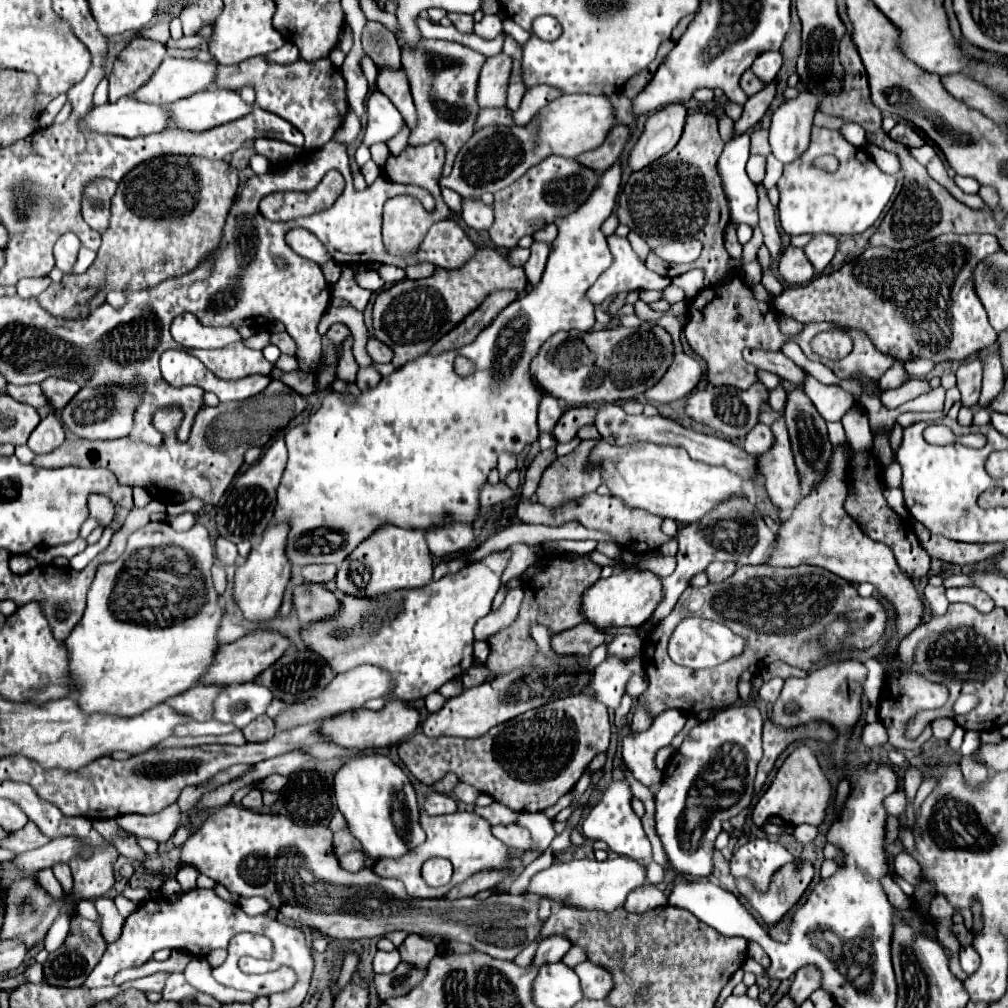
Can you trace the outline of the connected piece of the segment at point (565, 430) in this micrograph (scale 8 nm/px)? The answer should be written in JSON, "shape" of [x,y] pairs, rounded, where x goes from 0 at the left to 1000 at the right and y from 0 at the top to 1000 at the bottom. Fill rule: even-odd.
{"shape":[[[566,403],[553,419],[551,427],[549,427],[549,433],[553,437],[553,440],[561,440],[564,438],[566,435],[570,435],[572,427],[580,421],[586,421],[588,419],[588,413],[590,413],[590,405],[586,403]]]}

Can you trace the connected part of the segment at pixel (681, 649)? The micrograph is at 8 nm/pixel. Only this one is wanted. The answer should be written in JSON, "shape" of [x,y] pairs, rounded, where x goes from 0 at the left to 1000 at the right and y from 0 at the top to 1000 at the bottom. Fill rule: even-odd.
{"shape":[[[688,611],[688,613],[678,615],[670,623],[666,637],[664,637],[664,651],[674,661],[693,665],[693,663],[707,663],[707,661],[721,657],[721,655],[733,651],[733,647],[737,647],[737,643],[739,643],[737,631],[727,629],[721,621],[717,621],[713,617],[705,617],[705,615],[697,615],[697,613]]]}

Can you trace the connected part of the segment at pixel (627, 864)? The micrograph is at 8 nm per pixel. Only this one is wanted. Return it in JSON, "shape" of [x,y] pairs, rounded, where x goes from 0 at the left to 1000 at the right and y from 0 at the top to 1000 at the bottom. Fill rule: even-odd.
{"shape":[[[606,849],[598,855],[592,853],[566,853],[566,855],[553,855],[543,863],[533,865],[527,871],[523,881],[525,887],[543,889],[551,895],[564,891],[564,897],[574,901],[594,901],[606,905],[612,899],[620,897],[620,891],[626,883],[638,879],[642,873],[642,857],[636,853],[626,853],[620,849]]]}

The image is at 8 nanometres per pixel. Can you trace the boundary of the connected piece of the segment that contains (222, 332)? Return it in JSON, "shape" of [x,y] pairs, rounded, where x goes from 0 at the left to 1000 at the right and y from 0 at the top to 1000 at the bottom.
{"shape":[[[180,312],[170,321],[170,331],[176,341],[184,345],[205,345],[215,347],[223,345],[229,339],[237,339],[235,327],[229,325],[205,325],[197,321],[197,317],[191,312]]]}

